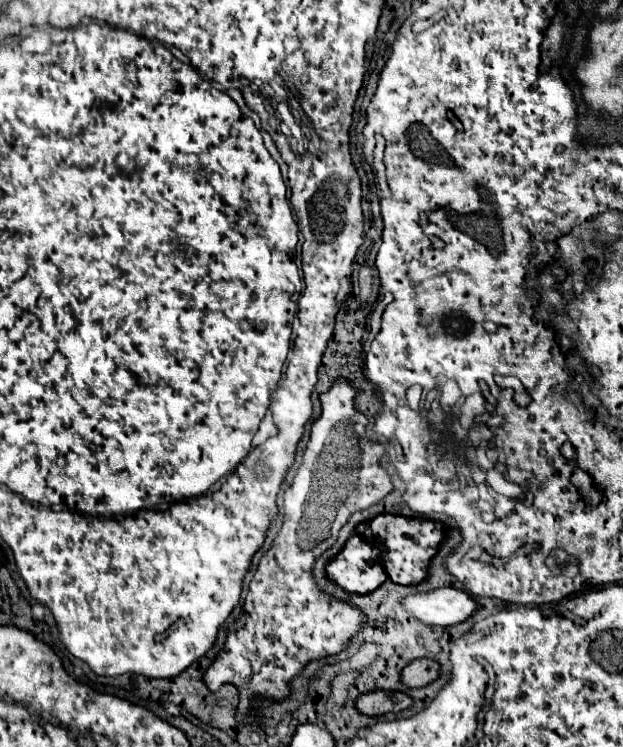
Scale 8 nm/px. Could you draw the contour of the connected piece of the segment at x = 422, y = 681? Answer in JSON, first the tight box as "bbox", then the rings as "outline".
{"bbox":[401,658,439,688],"outline":[[[431,658],[413,660],[401,672],[401,684],[405,684],[407,688],[421,688],[421,686],[427,686],[429,682],[433,682],[437,678],[437,674],[439,674],[439,664],[435,660],[431,660]]]}

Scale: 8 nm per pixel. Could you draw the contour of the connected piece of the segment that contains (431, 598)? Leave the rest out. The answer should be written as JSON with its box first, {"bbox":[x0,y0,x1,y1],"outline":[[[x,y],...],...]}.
{"bbox":[401,588,477,626],"outline":[[[437,588],[431,592],[409,594],[401,606],[419,622],[429,626],[453,626],[463,622],[477,608],[475,600],[457,588]]]}

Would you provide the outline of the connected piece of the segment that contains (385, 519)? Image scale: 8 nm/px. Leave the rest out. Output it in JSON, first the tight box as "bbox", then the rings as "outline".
{"bbox":[355,514,443,584],"outline":[[[379,514],[367,522],[361,522],[355,530],[365,540],[375,540],[381,544],[385,554],[385,572],[397,584],[419,584],[427,576],[429,560],[435,556],[437,546],[443,538],[443,526],[425,518],[405,518],[395,514]]]}

